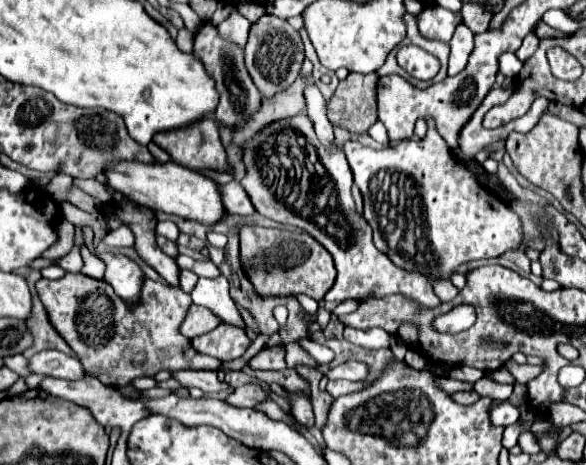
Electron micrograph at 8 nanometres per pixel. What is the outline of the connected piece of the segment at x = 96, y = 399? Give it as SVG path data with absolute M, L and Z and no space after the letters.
M45 377L39 383L39 389L47 391L53 397L83 405L87 409L91 409L91 413L95 415L95 419L103 425L103 427L123 427L123 433L129 435L133 423L137 423L139 419L147 417L147 413L143 411L143 407L139 407L139 403L131 403L129 399L123 399L119 395L115 395L115 391L111 387L105 387L103 383L95 381L95 379L81 379L81 381L63 381L63 379L53 379L53 377Z

